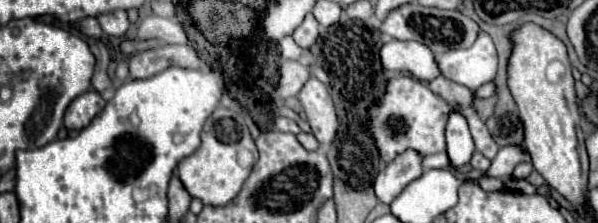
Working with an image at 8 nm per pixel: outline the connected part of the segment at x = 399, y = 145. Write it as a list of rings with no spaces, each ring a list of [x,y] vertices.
[[[408,75],[392,77],[386,85],[382,101],[378,103],[378,109],[374,109],[374,117],[370,117],[370,133],[374,133],[382,161],[390,163],[406,149],[418,149],[422,155],[446,151],[444,127],[450,111],[456,111],[456,107],[434,95],[426,83],[414,81]]]

